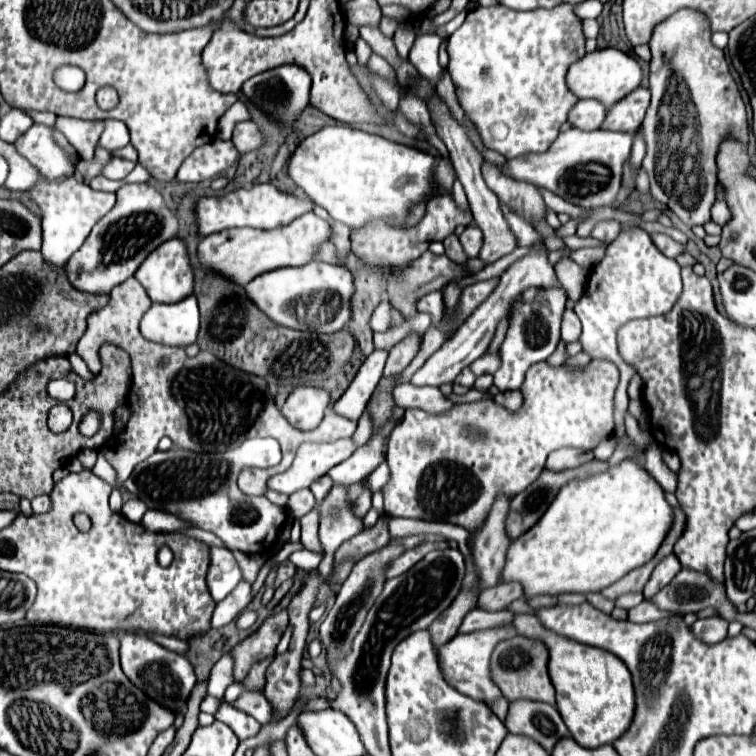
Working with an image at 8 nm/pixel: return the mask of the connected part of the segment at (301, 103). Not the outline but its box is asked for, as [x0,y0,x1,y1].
[240,66,310,128]

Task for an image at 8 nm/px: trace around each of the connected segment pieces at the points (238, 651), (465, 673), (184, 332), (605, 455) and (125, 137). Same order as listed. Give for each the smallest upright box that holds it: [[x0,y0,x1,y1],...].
[[232,610,288,682],[438,626,516,702],[140,296,198,348],[592,434,616,460],[100,120,130,150]]

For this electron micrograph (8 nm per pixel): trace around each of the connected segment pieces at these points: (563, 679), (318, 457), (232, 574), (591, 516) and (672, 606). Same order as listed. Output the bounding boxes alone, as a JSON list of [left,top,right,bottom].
[[514,614,634,748],[267,438,356,496],[208,548,242,602],[500,460,672,600],[650,570,736,618]]

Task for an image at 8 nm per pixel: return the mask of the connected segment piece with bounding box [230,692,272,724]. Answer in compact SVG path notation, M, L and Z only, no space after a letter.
M242 692L238 700L230 702L230 706L236 706L238 710L244 710L246 714L254 716L260 724L266 724L272 716L272 706L268 706L268 700L258 692Z

